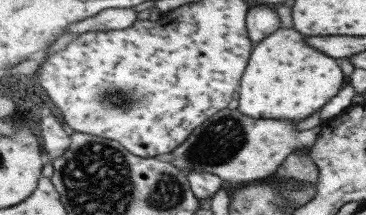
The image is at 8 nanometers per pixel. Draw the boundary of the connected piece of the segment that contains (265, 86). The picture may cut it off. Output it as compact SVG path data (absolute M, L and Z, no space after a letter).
M280 27L253 47L240 80L237 108L240 114L297 124L320 112L342 89L345 76L340 61L310 47L304 36L294 28Z

